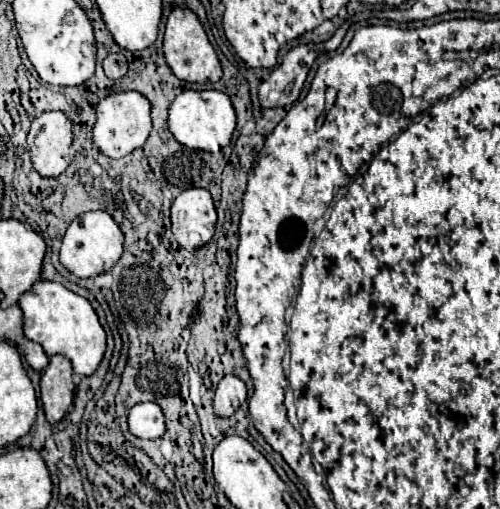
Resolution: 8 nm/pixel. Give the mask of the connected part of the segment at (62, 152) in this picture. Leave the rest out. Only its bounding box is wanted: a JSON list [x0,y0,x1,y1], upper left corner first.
[26,112,72,178]

